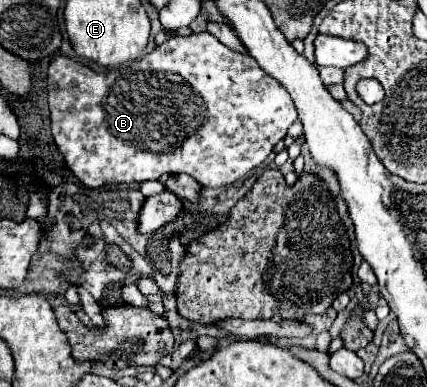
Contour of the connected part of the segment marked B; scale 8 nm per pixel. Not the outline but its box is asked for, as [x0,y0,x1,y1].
[47,32,297,188]

